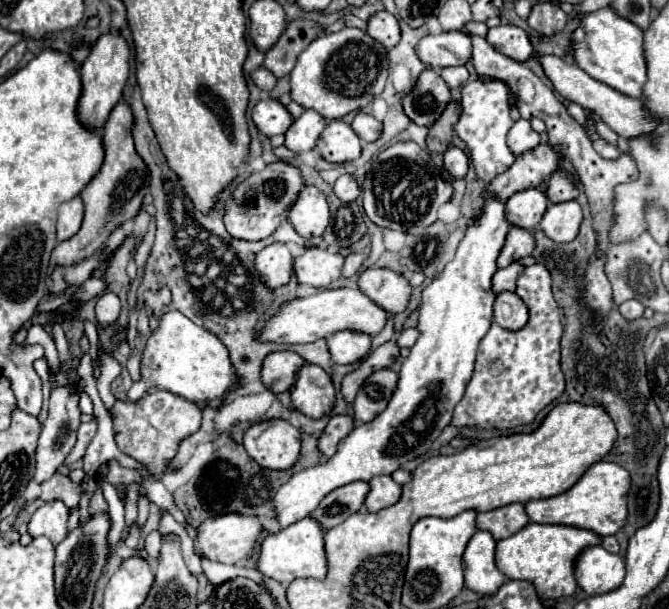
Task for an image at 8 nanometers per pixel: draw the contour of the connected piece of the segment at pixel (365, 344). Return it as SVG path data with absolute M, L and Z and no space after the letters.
M339 331L327 337L335 363L359 363L371 351L371 337L359 331Z

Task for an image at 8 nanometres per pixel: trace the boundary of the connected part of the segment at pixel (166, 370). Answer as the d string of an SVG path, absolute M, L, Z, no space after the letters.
M167 311L161 319L159 329L149 337L143 351L141 375L143 379L139 383L133 383L133 387L127 391L127 397L133 403L143 399L151 389L167 389L189 401L209 405L219 403L221 407L223 397L229 391L241 387L241 377L237 375L229 351L219 341L219 337L209 333L207 329L201 329L179 311Z

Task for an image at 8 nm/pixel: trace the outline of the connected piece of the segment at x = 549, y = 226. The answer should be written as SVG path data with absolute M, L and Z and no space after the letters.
M575 199L565 203L551 203L539 227L553 241L573 241L573 237L577 237L579 233L581 219L583 219L581 205Z

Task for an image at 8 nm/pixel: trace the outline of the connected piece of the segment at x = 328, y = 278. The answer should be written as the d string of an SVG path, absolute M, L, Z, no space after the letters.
M309 247L301 257L295 259L295 275L299 283L325 289L341 277L343 263L345 257L341 253L331 253L321 247Z

